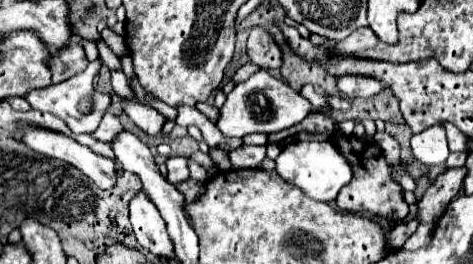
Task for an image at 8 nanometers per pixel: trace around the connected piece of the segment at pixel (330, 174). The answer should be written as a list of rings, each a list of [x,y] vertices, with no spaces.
[[[290,142],[282,148],[280,156],[276,158],[276,172],[304,190],[304,194],[318,202],[334,202],[340,188],[352,182],[352,166],[350,162],[338,152],[332,142]]]

